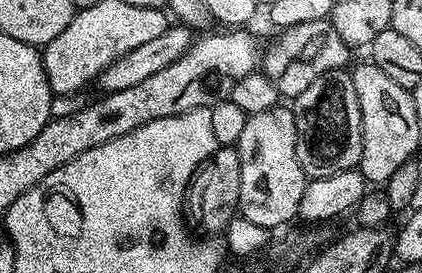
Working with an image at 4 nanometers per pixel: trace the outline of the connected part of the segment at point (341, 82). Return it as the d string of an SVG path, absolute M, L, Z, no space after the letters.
M348 71L324 72L303 94L299 94L292 101L291 111L297 127L297 153L299 166L303 166L306 177L327 178L331 174L339 174L348 168L357 168L361 163L361 115L359 102L355 98L355 86L352 75Z

